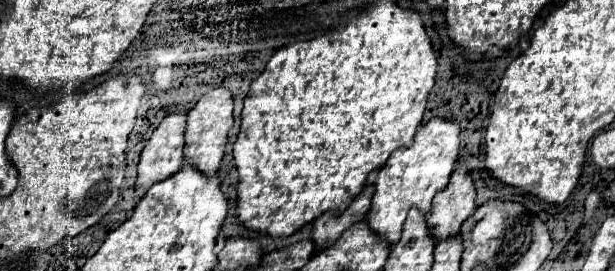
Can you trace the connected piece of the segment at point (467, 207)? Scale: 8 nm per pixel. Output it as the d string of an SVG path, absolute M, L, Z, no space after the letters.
M458 167L444 191L434 197L432 211L426 215L430 235L436 241L456 237L460 225L476 211L476 189L466 169Z

